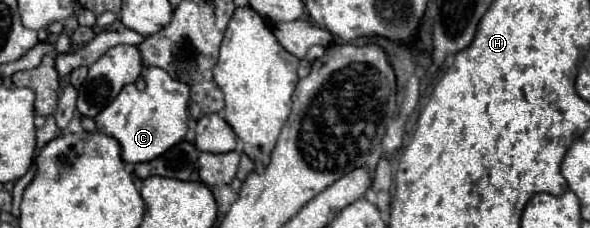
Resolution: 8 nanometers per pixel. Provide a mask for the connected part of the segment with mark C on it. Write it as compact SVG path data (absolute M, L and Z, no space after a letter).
M143 68L141 72L145 88L137 90L135 84L127 84L123 92L95 116L97 130L115 138L121 146L123 162L149 162L165 154L173 144L185 140L187 134L187 102L189 84L173 80L163 68Z

